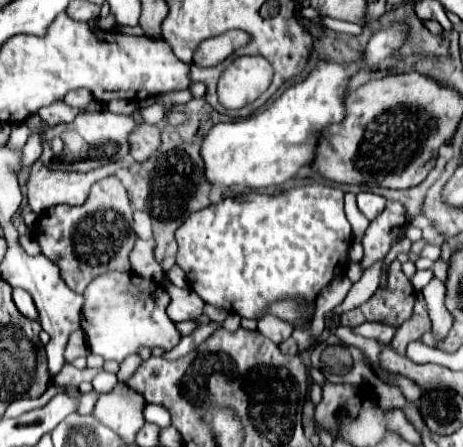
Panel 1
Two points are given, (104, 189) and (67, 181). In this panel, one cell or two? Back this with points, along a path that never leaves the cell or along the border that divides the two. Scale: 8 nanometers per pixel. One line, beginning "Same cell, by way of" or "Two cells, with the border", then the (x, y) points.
Two cells, with the border (38, 215), (46, 209), (63, 204), (69, 206), (83, 205), (88, 200), (91, 188), (99, 180), (119, 174)

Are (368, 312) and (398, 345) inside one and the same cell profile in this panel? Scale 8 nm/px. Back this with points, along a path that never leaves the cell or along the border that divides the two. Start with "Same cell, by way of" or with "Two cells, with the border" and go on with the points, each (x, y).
Two cells, with the border (396, 329), (399, 326), (401, 326), (403, 322), (406, 322), (407, 320), (409, 320), (409, 318), (411, 318), (417, 294)

